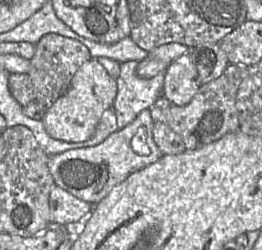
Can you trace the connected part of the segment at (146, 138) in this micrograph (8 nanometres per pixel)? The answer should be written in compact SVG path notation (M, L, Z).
M145 109L128 126L111 133L96 146L67 150L50 156L48 168L54 185L96 205L130 174L149 166L163 156L154 142L153 129L154 121L150 109Z

